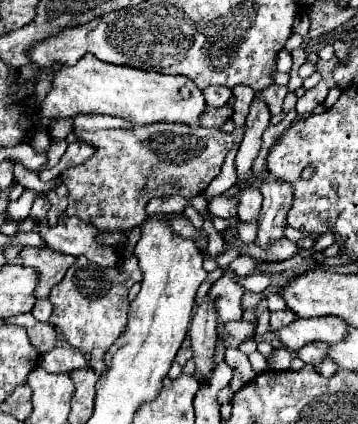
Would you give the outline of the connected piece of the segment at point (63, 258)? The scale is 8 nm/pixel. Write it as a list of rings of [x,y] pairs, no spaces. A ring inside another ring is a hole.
[[[24,248],[20,258],[24,266],[32,266],[40,272],[36,298],[48,298],[52,286],[56,286],[64,278],[66,270],[76,262],[74,256],[58,254],[50,248]]]

